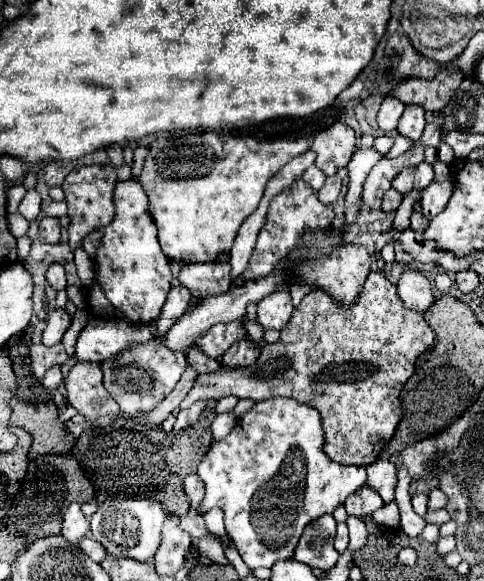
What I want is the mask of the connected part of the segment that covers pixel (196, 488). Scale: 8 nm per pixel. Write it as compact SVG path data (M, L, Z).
M188 474L184 478L184 490L188 494L190 506L192 508L198 508L198 504L202 502L204 498L204 484L198 480L198 474Z

